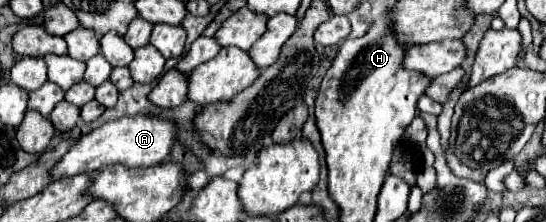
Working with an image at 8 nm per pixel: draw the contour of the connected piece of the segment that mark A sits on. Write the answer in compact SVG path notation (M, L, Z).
M131 116L111 120L89 134L83 134L69 152L51 168L51 178L59 180L63 176L91 174L111 164L123 164L127 168L147 168L163 162L175 144L175 126L169 120L159 120L153 116Z

